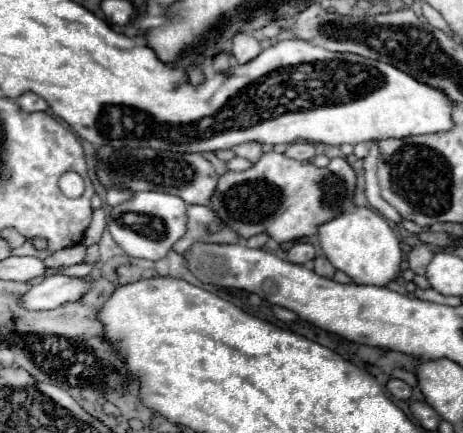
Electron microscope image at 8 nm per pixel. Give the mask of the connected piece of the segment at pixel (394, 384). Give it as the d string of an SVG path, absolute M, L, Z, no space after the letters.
M389 380L387 390L397 400L409 400L411 398L411 388L403 380Z

